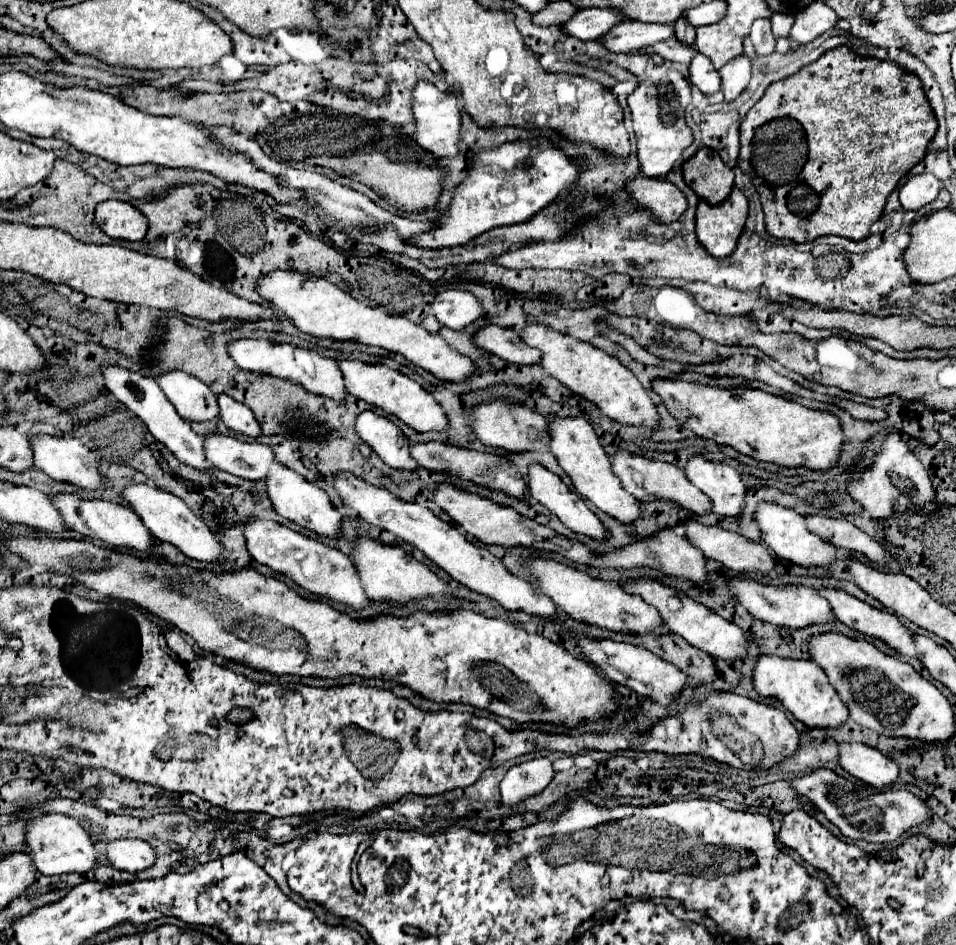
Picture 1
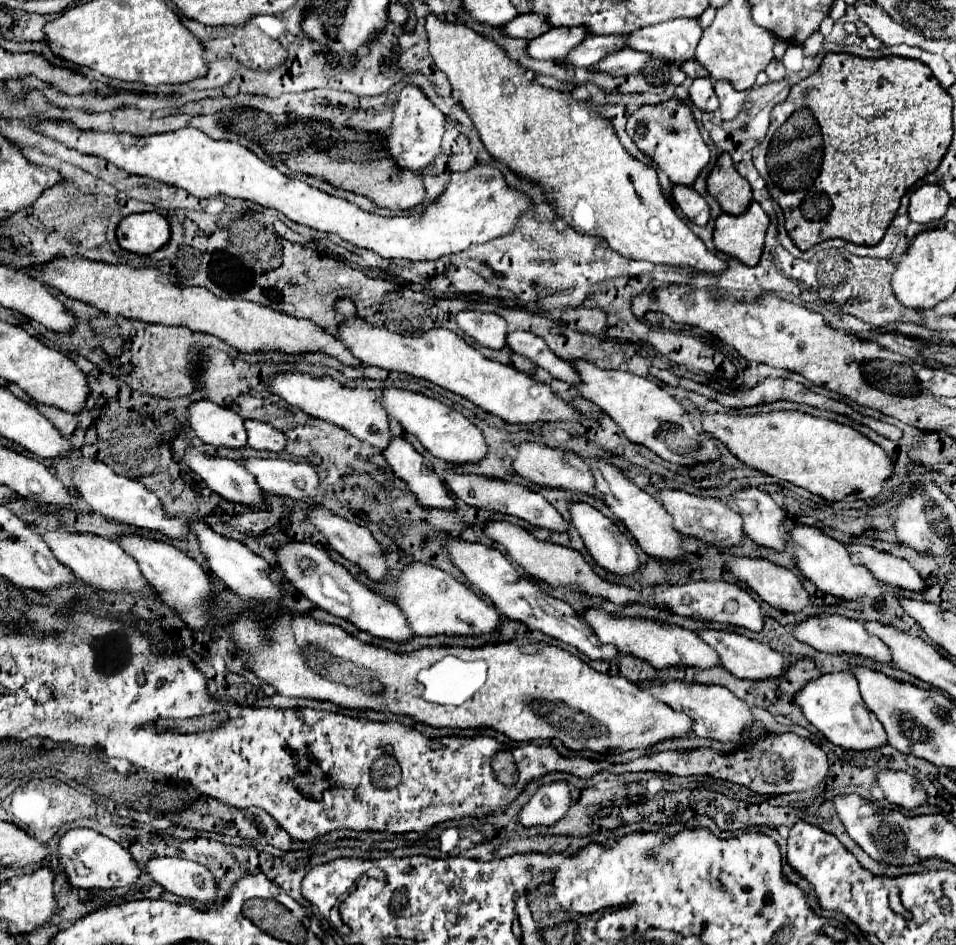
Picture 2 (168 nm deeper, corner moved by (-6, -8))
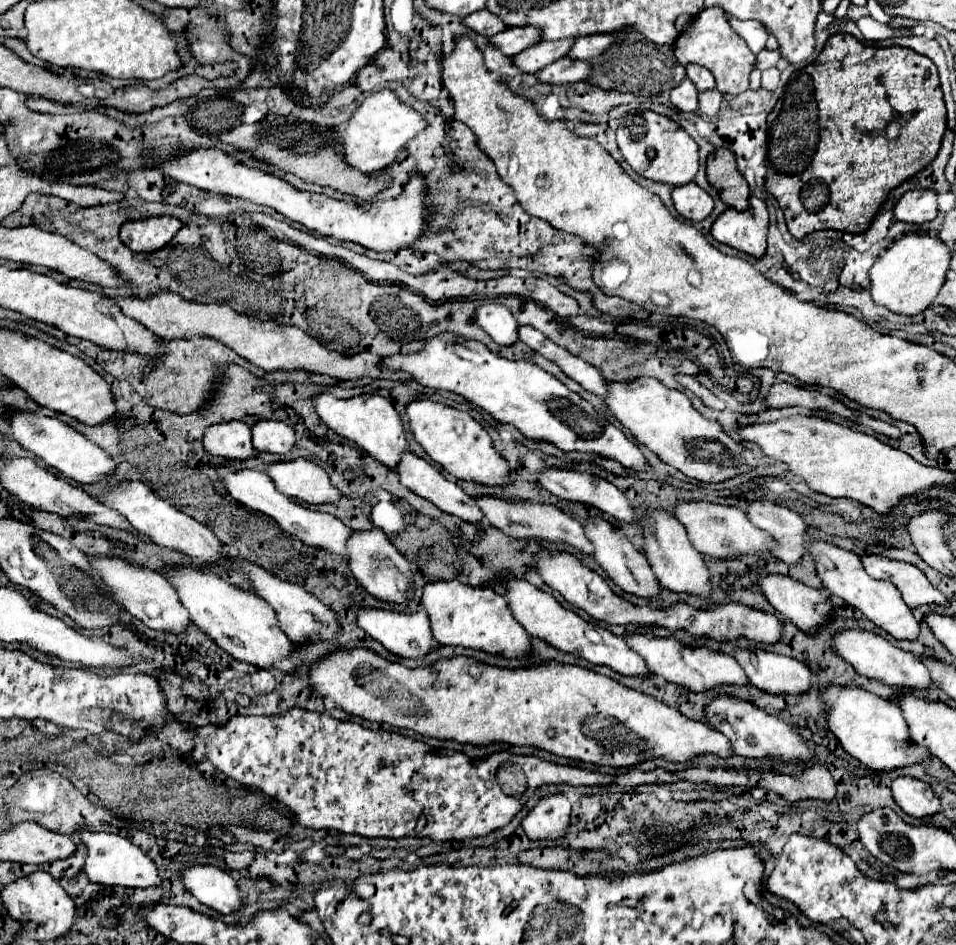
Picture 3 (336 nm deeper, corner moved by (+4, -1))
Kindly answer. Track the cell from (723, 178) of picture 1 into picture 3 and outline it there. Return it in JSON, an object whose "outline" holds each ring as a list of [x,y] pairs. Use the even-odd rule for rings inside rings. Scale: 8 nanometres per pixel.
{"outline":[[[716,149],[706,161],[708,183],[720,193],[720,199],[738,211],[748,209],[750,189],[736,167],[736,157],[730,149]]]}

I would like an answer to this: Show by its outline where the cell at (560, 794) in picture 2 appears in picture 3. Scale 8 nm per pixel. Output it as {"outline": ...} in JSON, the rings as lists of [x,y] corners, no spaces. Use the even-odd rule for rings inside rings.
{"outline":[[[550,795],[536,803],[522,827],[530,839],[562,839],[570,827],[572,805],[566,795]]]}

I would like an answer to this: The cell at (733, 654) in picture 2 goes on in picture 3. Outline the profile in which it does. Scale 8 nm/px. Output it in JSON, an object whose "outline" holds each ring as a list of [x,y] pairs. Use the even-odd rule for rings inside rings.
{"outline":[[[738,649],[734,659],[742,665],[752,685],[766,693],[800,695],[808,693],[812,687],[812,671],[798,659],[744,649]]]}

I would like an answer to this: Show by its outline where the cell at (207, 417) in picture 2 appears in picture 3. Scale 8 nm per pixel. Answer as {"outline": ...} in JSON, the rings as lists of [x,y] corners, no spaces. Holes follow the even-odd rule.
{"outline":[[[242,421],[212,425],[206,429],[204,449],[210,455],[232,459],[232,461],[244,461],[256,457],[256,449],[252,447],[250,433],[252,433],[250,425]]]}

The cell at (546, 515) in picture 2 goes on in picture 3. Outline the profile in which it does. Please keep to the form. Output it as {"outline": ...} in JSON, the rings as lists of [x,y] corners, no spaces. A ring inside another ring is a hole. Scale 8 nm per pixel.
{"outline":[[[478,497],[478,507],[482,509],[486,521],[500,529],[506,537],[510,539],[544,539],[550,543],[566,543],[570,547],[580,549],[586,555],[594,555],[594,547],[588,541],[584,533],[584,525],[578,523],[576,519],[568,517],[560,509],[554,509],[552,505],[540,505],[540,503],[530,503],[530,501],[504,501],[498,497]]]}

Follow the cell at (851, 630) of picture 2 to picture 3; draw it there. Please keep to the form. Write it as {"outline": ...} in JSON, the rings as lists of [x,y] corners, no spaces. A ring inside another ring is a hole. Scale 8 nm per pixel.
{"outline":[[[844,631],[834,637],[836,653],[846,659],[860,675],[868,679],[876,679],[888,687],[908,687],[908,689],[932,689],[936,687],[926,665],[912,653],[904,653],[902,649],[894,647],[880,635],[872,631]]]}

